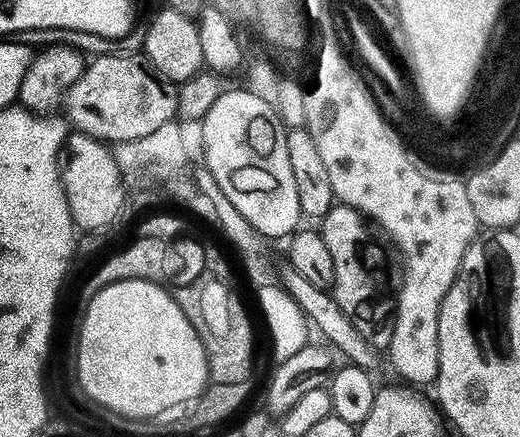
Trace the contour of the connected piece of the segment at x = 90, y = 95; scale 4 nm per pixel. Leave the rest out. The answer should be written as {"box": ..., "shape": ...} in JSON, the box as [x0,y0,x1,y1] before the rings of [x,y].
{"box":[61,53,177,143],"shape":[[[112,53],[110,55],[96,55],[94,58],[90,60],[84,66],[83,75],[78,79],[72,87],[68,88],[67,91],[64,91],[63,98],[61,100],[61,111],[62,114],[65,116],[68,124],[78,134],[81,135],[88,135],[89,137],[93,137],[94,139],[98,140],[102,143],[116,143],[119,141],[138,141],[139,139],[143,139],[149,135],[149,133],[154,133],[161,125],[165,125],[166,123],[172,122],[172,119],[176,116],[177,113],[177,99],[174,94],[171,95],[169,92],[166,91],[168,88],[164,86],[162,82],[153,74],[150,66],[146,62],[140,61],[138,58],[132,57],[130,54],[124,53]]]}

